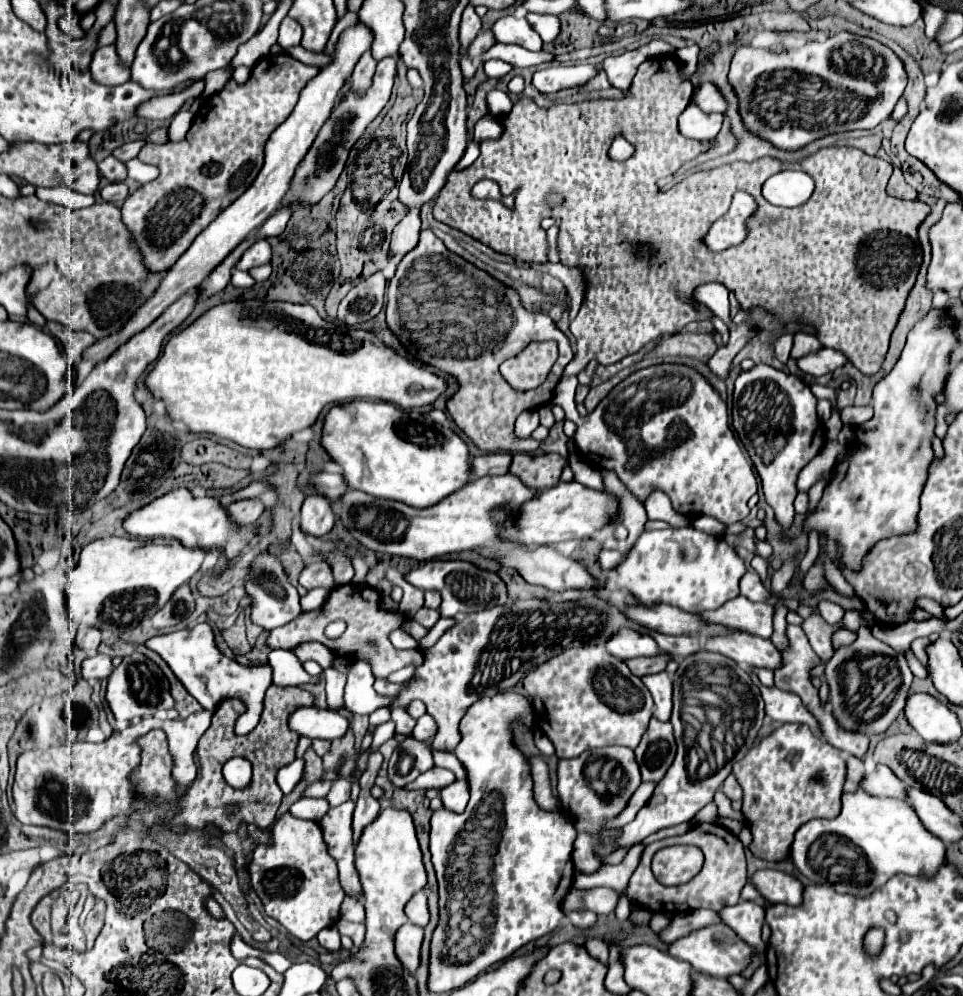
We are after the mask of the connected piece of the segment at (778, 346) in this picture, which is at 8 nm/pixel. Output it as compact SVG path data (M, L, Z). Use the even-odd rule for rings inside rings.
M788 332L780 334L780 336L774 340L772 348L774 348L774 354L776 354L776 358L778 358L780 362L784 362L784 364L786 364L786 360L790 358L790 348L792 348L792 334L788 334Z

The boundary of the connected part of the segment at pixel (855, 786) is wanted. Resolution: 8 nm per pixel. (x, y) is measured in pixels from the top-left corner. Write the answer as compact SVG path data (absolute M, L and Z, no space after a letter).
M850 756L850 758L846 760L846 764L848 764L848 774L846 774L844 792L860 790L860 784L862 784L862 778L864 778L864 766L862 766L862 760Z

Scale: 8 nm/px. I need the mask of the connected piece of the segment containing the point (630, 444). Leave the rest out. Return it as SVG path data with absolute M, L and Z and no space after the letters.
M656 364L636 370L622 380L586 418L574 418L578 430L574 434L576 448L594 464L614 470L618 478L642 502L652 488L664 490L676 512L680 514L708 514L724 524L744 520L750 512L748 500L758 490L758 480L752 474L753 465L728 426L728 408L720 392L696 368L686 364Z

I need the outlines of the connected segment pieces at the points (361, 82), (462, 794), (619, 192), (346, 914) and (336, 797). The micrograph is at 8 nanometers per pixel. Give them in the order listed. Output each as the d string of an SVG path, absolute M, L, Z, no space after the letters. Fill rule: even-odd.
M370 52L362 54L362 58L356 62L350 84L354 94L366 94L366 90L370 88L370 78L374 76L374 68L376 68L376 60L372 58Z
M456 780L450 786L440 790L440 798L446 810L452 812L462 812L468 804L468 782L466 780Z
M666 54L648 60L638 68L632 88L622 100L558 104L544 110L538 108L534 100L520 98L512 112L502 120L506 128L502 138L484 140L476 162L464 170L454 170L448 176L448 182L434 204L434 218L502 254L516 254L514 258L518 264L549 261L547 234L541 222L548 216L558 220L560 260L566 266L580 266L590 282L580 314L569 326L576 338L576 350L572 362L564 370L566 376L578 376L590 360L614 364L624 356L636 354L644 348L644 344L664 332L676 334L692 320L710 318L712 312L706 306L696 310L688 302L676 298L676 290L692 294L696 286L706 282L720 282L728 290L736 292L742 308L762 306L776 312L780 320L794 320L796 316L804 318L816 326L816 336L824 346L844 352L864 374L878 372L888 350L890 332L896 326L898 314L904 308L906 296L922 262L922 248L916 232L920 222L928 216L930 206L920 200L900 200L888 196L888 178L882 174L886 172L888 162L848 146L824 148L796 164L782 164L772 158L760 158L752 164L734 162L722 168L696 172L672 186L668 192L660 194L656 180L674 174L682 164L710 146L710 142L688 140L678 132L678 116L688 106L692 92L694 88L690 80L682 80L680 76L676 56ZM620 130L624 130L624 138L636 148L636 152L624 162L616 162L608 156L612 138ZM780 170L802 170L812 176L816 188L806 204L798 208L780 208L764 200L760 192L762 184L768 176ZM482 178L490 178L500 184L500 200L472 200L472 196L468 196L470 188ZM736 188L752 194L758 208L747 221L746 240L740 246L732 246L724 252L712 252L704 246L702 238L708 232L708 226L728 210ZM548 190L558 190L566 198L560 208L548 210L548 206L544 206Z
M346 898L342 902L340 914L344 920L350 922L364 922L364 902L362 900L354 900L354 898Z
M336 780L334 786L331 787L328 796L328 802L330 806L338 806L342 802L350 799L351 795L351 783L347 780Z

